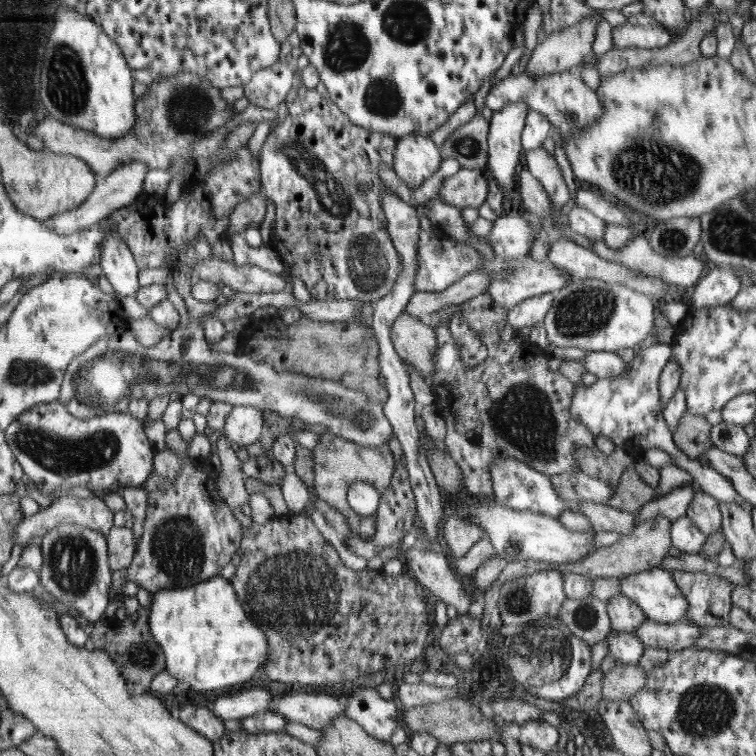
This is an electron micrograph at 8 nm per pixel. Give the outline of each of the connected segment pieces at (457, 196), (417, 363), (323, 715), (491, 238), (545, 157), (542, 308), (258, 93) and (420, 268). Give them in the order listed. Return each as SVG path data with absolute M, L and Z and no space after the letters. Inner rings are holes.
M461 168L444 179L438 197L459 209L478 209L486 200L488 192L488 179L484 169Z
M404 312L391 327L394 350L403 361L414 366L416 374L428 381L434 374L434 354L437 354L437 332L424 322Z
M286 694L280 698L274 698L270 705L270 712L286 716L288 722L300 722L304 726L310 726L320 730L332 723L334 717L346 714L346 705L341 705L338 698L330 696L312 696L312 694Z
M497 218L487 238L496 258L518 259L532 252L532 230L522 218Z
M542 146L526 151L524 167L542 184L556 210L561 210L571 197L556 158Z
M547 293L524 300L510 308L508 317L510 326L518 332L522 328L533 327L536 323L543 322L554 298L553 293Z
M278 62L270 68L253 74L252 80L243 86L244 96L260 108L282 109L285 98L296 84L293 63Z
M431 225L431 228L426 230L420 229L420 243L418 243L417 252L417 272L415 273L415 280L413 283L415 292L443 292L452 284L461 280L466 274L477 271L481 255L472 245L458 241L452 235L438 229L438 227Z

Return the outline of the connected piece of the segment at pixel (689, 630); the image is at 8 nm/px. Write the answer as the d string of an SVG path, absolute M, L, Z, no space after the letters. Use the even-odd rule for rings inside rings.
M687 617L676 623L660 623L646 618L634 634L644 646L653 649L664 649L668 652L694 646L694 639L704 631L692 624Z

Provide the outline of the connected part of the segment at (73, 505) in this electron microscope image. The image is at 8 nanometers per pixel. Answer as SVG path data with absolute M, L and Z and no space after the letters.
M58 495L53 500L42 501L40 511L33 516L27 517L24 515L22 524L14 530L13 542L20 545L22 545L22 543L26 544L26 546L23 547L26 548L31 545L30 542L32 535L36 535L34 542L35 544L39 543L41 536L50 533L56 525L60 525L62 523L83 525L102 534L108 534L110 529L112 529L112 524L114 524L114 522L112 522L112 518L114 518L114 514L106 508L104 501L98 497L94 497L90 500L82 498L82 502L80 502L80 500L76 500L75 496Z

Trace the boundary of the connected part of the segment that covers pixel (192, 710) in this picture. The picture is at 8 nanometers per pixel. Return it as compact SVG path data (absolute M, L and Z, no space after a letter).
M184 706L178 712L180 720L196 730L198 734L210 741L215 741L226 732L223 720L216 718L216 714L210 708L196 708L196 706Z

